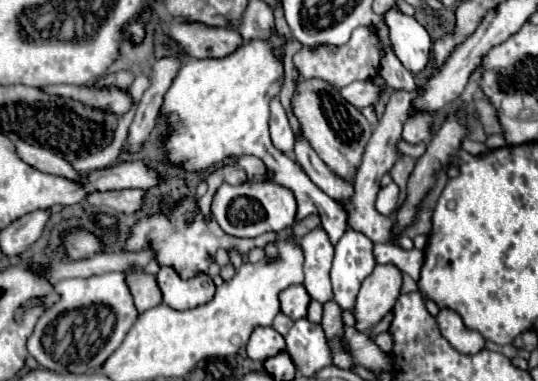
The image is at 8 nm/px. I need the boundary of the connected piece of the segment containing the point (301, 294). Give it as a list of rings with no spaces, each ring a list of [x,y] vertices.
[[[300,284],[290,286],[290,288],[280,292],[280,310],[286,316],[290,316],[292,320],[298,320],[298,318],[306,316],[308,302],[310,302],[310,296],[306,294],[304,286],[300,286]]]

